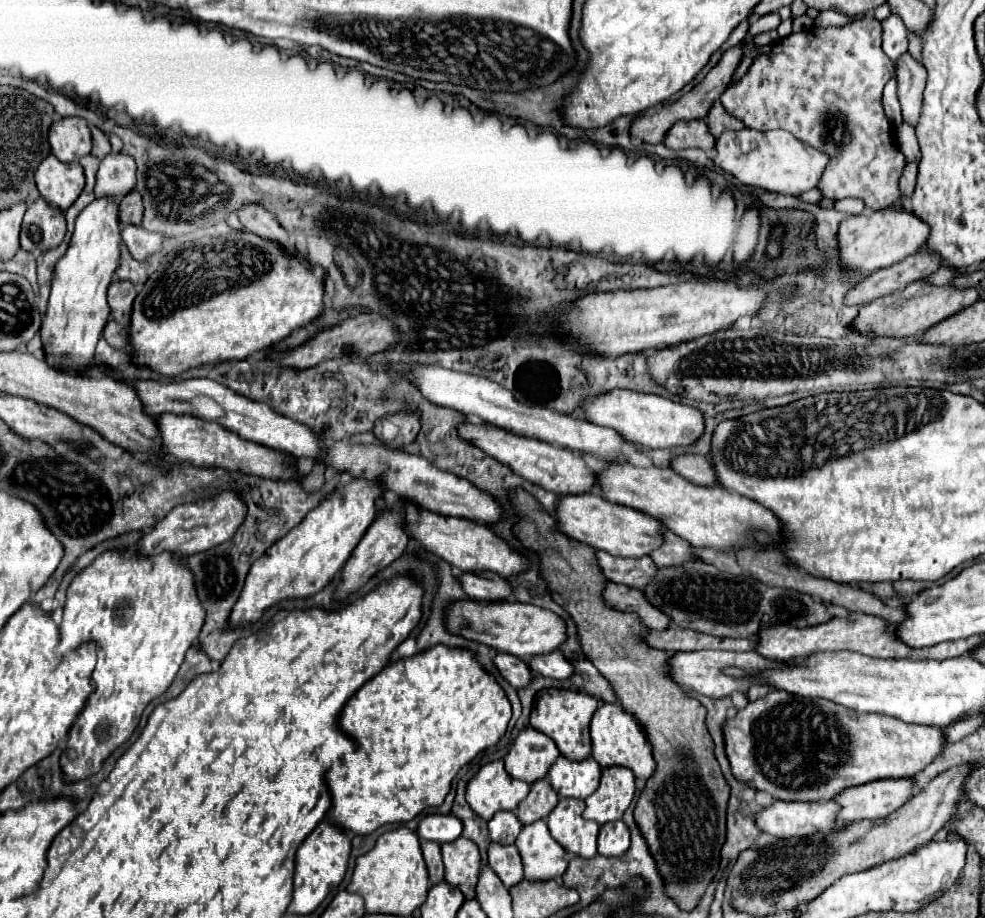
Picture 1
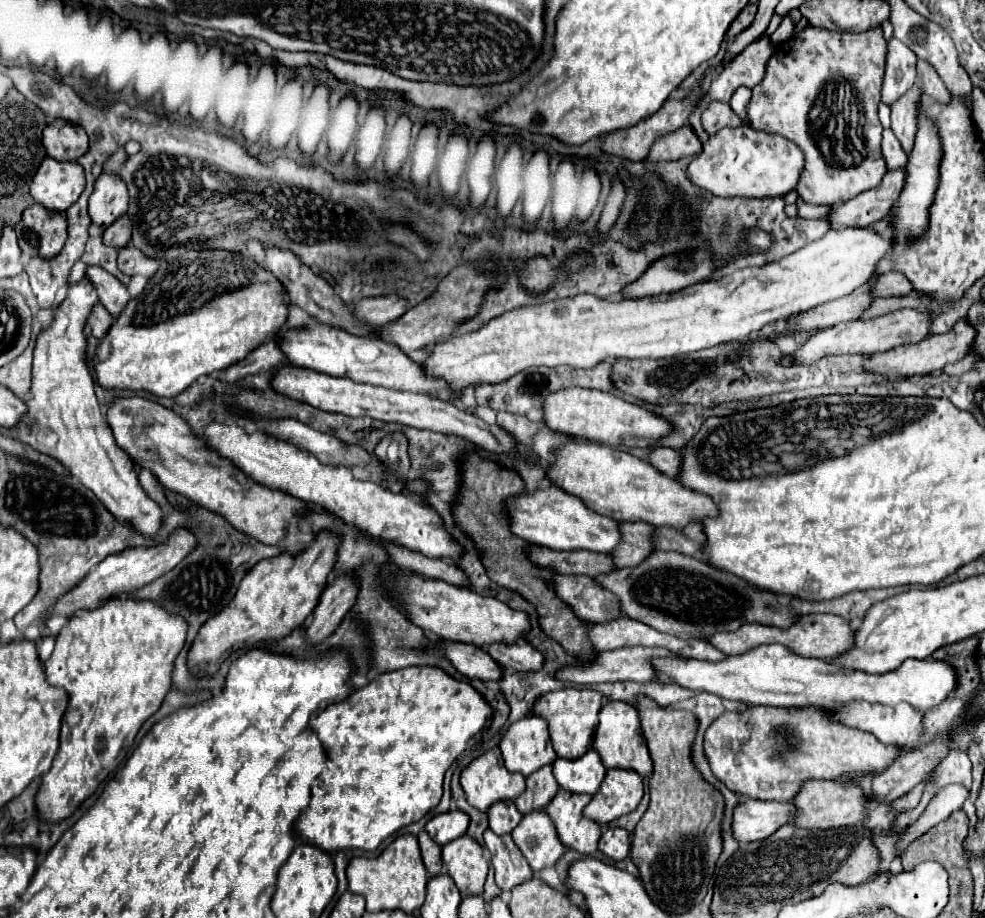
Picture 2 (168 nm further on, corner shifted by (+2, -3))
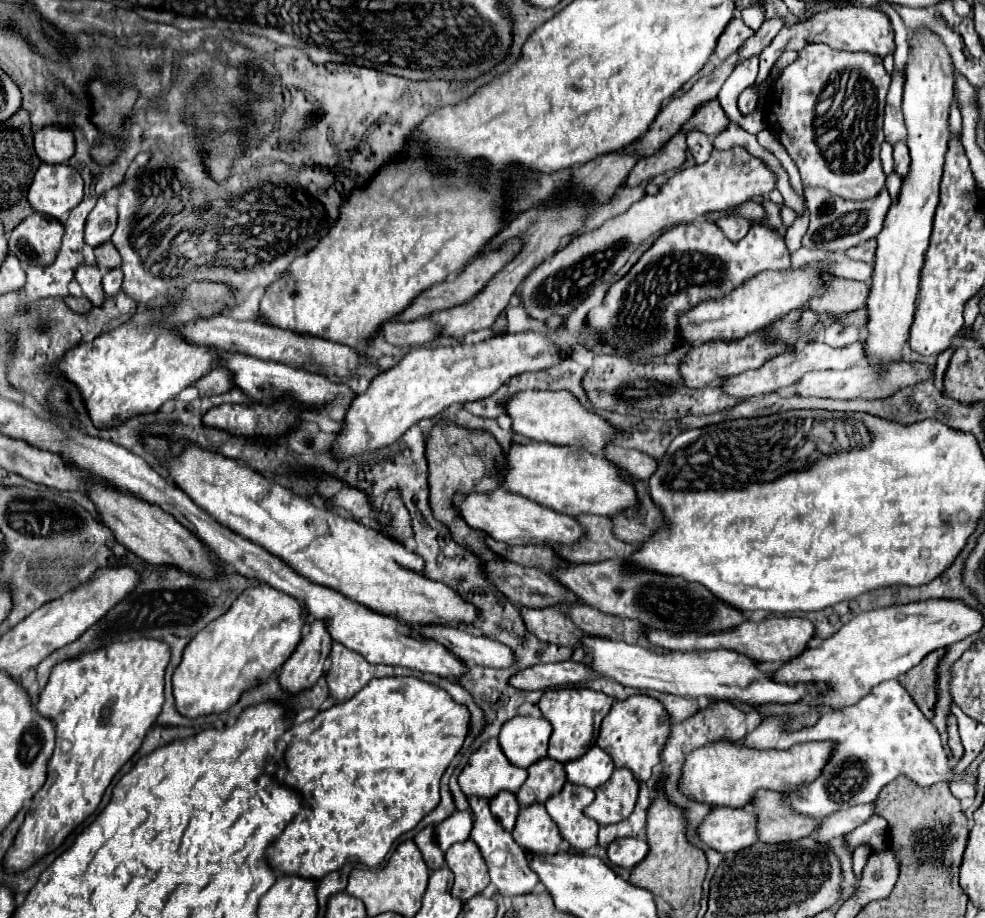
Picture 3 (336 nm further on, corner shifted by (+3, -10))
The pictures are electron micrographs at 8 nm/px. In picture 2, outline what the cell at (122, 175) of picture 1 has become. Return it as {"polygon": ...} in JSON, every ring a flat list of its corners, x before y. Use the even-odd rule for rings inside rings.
{"polygon":[[101,173,95,191,89,197,89,217,101,229,109,227,121,213,127,211,129,191,121,175]]}

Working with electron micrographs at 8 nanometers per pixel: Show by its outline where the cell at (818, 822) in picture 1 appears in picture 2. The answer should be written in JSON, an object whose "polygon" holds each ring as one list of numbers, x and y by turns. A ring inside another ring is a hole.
{"polygon":[[745,799,733,811,733,835,739,843,763,841,793,821,795,815,797,807,793,803]]}

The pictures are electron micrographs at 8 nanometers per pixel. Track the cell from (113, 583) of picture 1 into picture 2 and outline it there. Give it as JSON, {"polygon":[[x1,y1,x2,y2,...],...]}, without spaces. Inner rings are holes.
{"polygon":[[117,595,117,597,109,597,105,599,99,607,95,609,79,609,75,611,67,623,63,625,63,629,59,631,57,635,57,643,55,643,55,649,51,653,51,657,45,661,45,673,47,673,47,679,51,685,55,687,63,687,67,693,69,693,69,707,65,711,65,717,63,717,63,725,61,725,61,745,59,745,59,753,55,755,53,759,53,765,49,769,49,773,43,775,41,779,41,787,39,787,39,793,37,793,37,809,39,809,39,817,43,817,45,821,61,821,65,817,69,817,77,805,87,799,97,787,99,783,103,783,107,779,107,775,125,759,127,751,131,749,133,741,135,741,135,735,137,731,141,729,143,721,153,715,163,697,167,695,167,691,171,689,171,673,173,673,173,667,175,667,175,659,179,655,179,651,183,649,185,645,185,639,187,639,187,629,189,629,189,623,185,617,177,615,177,613,165,613,165,609,161,609,161,605,157,601,151,601,151,599,129,599,125,595]]}

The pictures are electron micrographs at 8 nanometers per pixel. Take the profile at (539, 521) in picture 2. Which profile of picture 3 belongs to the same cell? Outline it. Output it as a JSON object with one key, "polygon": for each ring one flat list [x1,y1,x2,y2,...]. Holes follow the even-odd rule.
{"polygon":[[504,486,482,494,482,492,470,492,466,496,454,494,452,506,456,508,458,516,474,530,484,532,486,536,504,542,508,546,520,546,520,544,574,544,584,536,582,526,572,518,564,516,560,512,554,512,546,506,540,506,528,498,520,498,516,494,510,494]]}

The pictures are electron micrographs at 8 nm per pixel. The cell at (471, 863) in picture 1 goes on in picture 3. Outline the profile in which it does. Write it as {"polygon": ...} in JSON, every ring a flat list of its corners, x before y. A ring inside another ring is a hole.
{"polygon":[[474,840,452,846,446,852,446,864,454,872,452,896,460,898,462,902,480,894,490,884,488,866]]}

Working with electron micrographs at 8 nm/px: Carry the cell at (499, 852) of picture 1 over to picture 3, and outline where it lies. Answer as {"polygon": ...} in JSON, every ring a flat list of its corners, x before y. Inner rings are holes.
{"polygon":[[468,796,468,804,472,808,474,814,474,828,472,828,472,840,478,844,488,868,490,868,490,880,496,886,496,890,500,894,508,894,508,896,518,896,518,894,530,894,534,890,534,886,538,884,538,876,528,868,528,860,526,860,526,852,520,844,516,844,516,840,512,838,512,832,506,832,502,828,502,824,494,818,494,814,490,812,490,800,488,798,480,798,480,796]]}

